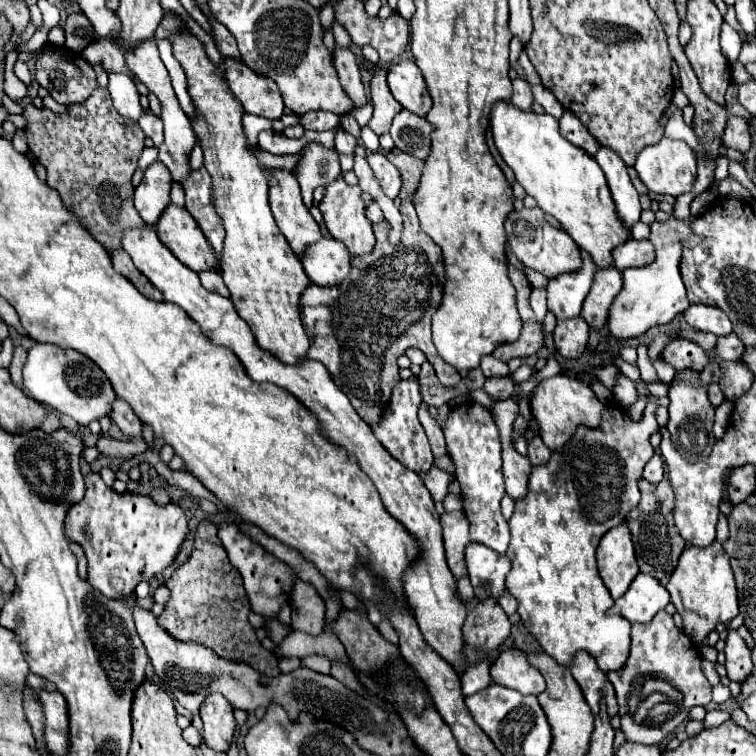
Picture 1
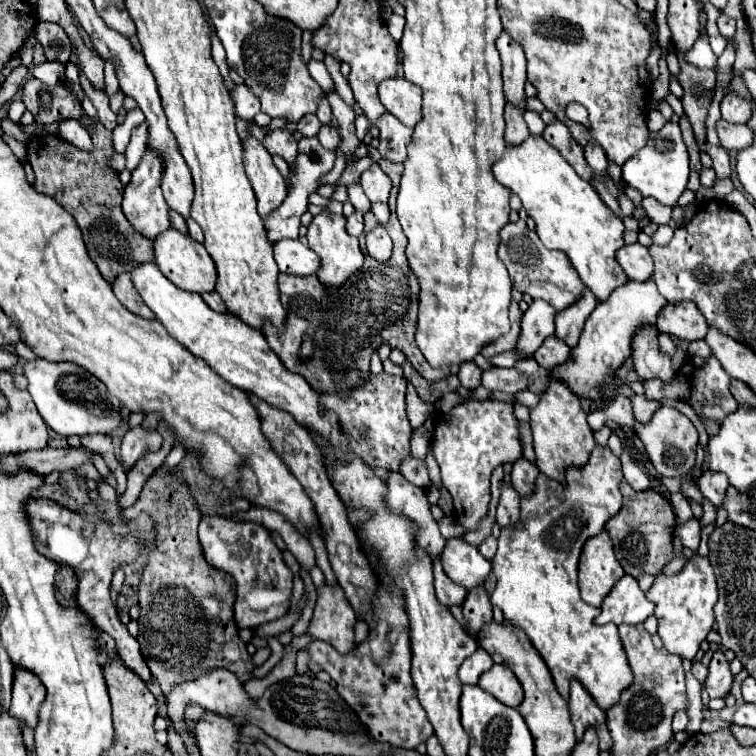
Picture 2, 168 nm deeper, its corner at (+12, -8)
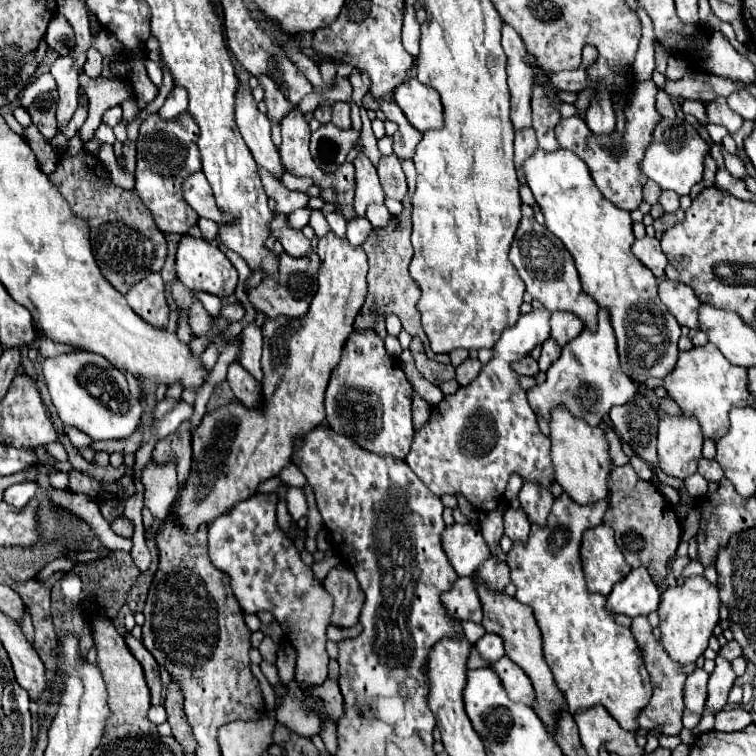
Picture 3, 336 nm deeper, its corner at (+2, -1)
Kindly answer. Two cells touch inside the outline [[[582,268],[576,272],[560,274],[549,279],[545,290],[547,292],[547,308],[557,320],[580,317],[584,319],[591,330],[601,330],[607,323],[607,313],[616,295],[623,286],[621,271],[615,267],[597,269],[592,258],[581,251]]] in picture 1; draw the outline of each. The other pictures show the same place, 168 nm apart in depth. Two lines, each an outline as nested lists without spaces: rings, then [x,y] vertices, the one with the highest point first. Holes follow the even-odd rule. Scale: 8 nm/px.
[[[581,251],[582,268],[576,272],[560,274],[549,279],[547,292],[547,308],[557,320],[579,317],[583,302],[592,286],[597,266],[592,258]]]
[[[615,267],[597,269],[579,314],[580,319],[584,319],[589,329],[597,331],[605,326],[610,305],[622,286],[621,271]]]

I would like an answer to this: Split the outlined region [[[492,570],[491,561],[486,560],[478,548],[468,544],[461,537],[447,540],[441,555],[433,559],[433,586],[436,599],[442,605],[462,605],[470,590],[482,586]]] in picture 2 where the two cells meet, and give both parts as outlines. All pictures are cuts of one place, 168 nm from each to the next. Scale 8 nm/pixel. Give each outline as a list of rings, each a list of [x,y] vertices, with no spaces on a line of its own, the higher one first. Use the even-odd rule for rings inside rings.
[[[461,537],[447,540],[441,559],[448,578],[469,591],[482,586],[492,570],[491,561]]]
[[[441,555],[433,559],[433,586],[435,588],[436,599],[442,605],[452,607],[452,605],[462,605],[469,592],[463,586],[455,584],[448,578],[442,567]]]

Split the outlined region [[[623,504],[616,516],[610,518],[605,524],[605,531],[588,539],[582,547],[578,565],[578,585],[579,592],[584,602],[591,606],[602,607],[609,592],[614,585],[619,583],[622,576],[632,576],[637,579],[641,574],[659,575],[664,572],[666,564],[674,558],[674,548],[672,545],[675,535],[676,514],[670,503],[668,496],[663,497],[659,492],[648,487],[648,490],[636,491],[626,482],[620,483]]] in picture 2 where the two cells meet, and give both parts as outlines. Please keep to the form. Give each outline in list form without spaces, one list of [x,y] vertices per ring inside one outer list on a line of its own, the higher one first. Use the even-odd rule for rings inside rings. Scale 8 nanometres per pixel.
[[[626,479],[620,483],[620,491],[622,491],[623,504],[616,516],[610,518],[605,524],[605,531],[610,535],[610,539],[614,543],[614,551],[616,559],[622,565],[625,575],[632,576],[637,579],[641,574],[659,575],[664,572],[666,564],[674,558],[674,548],[672,545],[675,535],[676,514],[670,503],[668,496],[663,497],[659,492],[648,487],[648,490],[636,491],[626,482]]]
[[[602,531],[584,543],[578,565],[579,592],[584,602],[602,607],[609,592],[624,575],[608,532]]]

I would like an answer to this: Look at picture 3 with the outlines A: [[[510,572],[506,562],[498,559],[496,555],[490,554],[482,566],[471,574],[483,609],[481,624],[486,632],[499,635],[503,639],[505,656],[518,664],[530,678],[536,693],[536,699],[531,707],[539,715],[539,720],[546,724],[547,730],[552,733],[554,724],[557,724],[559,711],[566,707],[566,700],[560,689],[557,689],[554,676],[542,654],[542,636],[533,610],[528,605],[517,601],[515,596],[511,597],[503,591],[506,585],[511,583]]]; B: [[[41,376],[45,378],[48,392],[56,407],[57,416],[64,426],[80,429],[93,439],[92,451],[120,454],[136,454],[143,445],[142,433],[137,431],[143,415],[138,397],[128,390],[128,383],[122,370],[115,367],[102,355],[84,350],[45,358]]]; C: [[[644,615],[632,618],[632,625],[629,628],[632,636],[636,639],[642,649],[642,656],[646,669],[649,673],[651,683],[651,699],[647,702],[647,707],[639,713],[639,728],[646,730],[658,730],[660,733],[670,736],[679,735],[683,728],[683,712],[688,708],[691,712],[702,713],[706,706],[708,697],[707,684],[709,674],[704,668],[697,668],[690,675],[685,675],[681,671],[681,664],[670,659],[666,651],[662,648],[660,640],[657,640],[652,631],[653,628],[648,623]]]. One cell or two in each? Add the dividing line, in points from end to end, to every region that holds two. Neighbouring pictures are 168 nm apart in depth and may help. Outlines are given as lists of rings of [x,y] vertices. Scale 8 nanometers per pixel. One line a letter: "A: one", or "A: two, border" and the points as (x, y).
A: two, border (476, 571), (476, 574), (490, 588), (502, 590)
B: two, border (137, 431), (124, 438), (95, 440), (93, 442)
C: two, border (686, 676), (682, 687), (682, 700), (685, 707)

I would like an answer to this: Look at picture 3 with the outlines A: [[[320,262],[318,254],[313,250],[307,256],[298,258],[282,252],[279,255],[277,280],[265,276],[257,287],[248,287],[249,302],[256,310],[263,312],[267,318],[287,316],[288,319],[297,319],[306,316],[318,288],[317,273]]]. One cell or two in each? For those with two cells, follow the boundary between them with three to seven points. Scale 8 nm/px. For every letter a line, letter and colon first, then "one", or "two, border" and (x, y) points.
A: one

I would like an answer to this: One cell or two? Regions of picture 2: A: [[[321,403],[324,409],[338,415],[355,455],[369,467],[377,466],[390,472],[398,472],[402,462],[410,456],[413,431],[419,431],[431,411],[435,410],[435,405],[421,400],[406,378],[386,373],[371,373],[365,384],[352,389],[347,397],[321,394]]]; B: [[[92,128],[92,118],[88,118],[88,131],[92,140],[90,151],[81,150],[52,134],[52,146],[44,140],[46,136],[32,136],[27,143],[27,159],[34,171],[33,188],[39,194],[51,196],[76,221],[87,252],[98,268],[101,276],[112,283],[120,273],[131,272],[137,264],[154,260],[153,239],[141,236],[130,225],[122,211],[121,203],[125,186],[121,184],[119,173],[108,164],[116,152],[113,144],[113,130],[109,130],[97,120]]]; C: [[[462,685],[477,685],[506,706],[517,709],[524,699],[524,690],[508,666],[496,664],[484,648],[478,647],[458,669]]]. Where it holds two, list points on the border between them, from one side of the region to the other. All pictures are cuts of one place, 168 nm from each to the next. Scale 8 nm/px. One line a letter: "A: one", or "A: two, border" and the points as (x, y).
A: two, border (407, 383), (404, 402), (406, 405), (406, 416), (413, 430)
B: one
C: two, border (495, 663), (479, 676), (477, 684)

